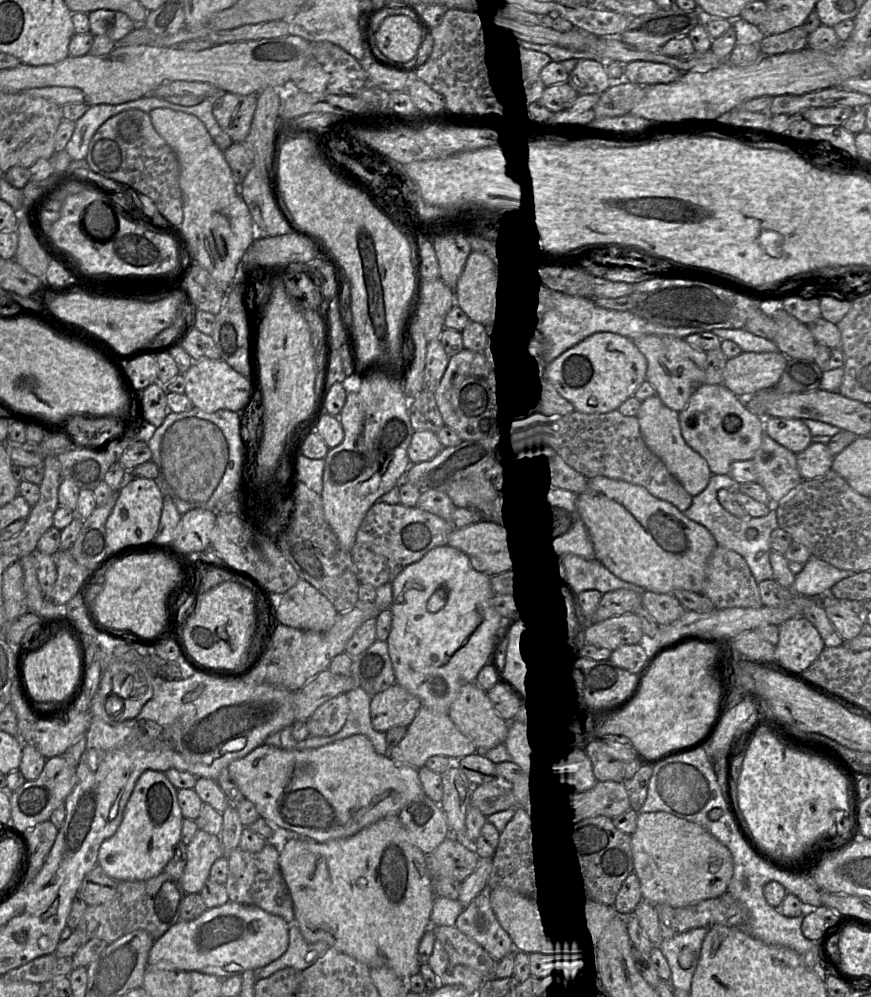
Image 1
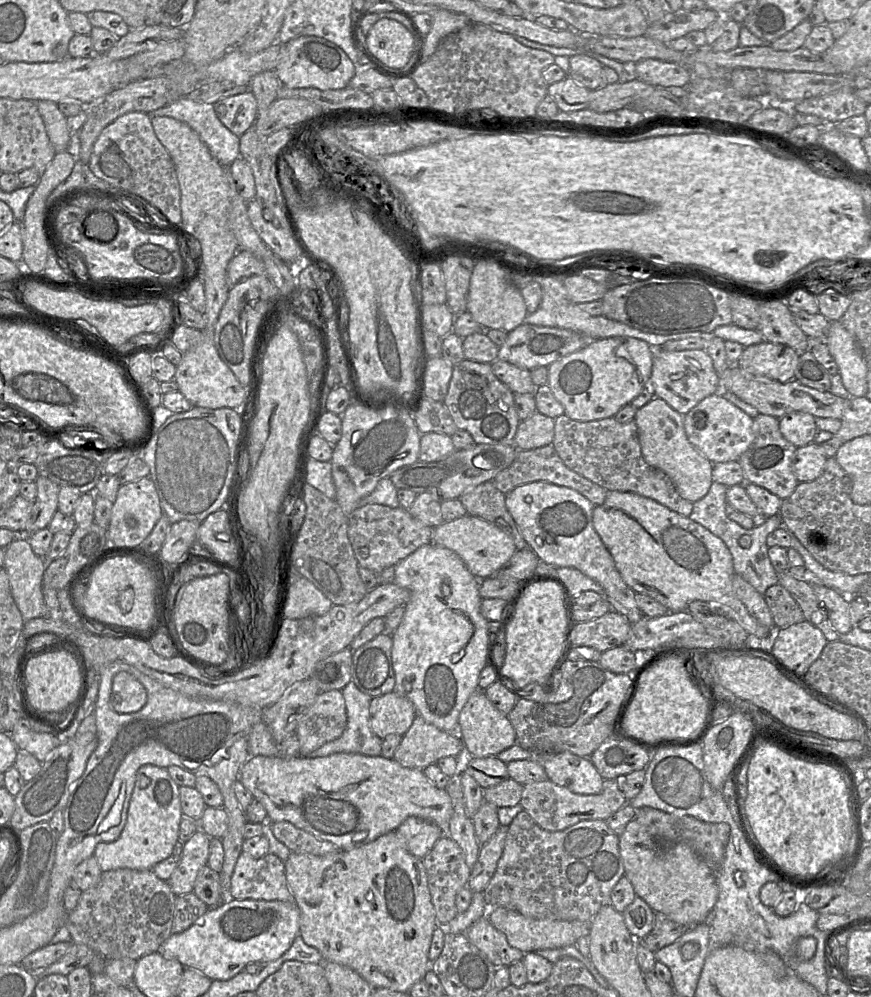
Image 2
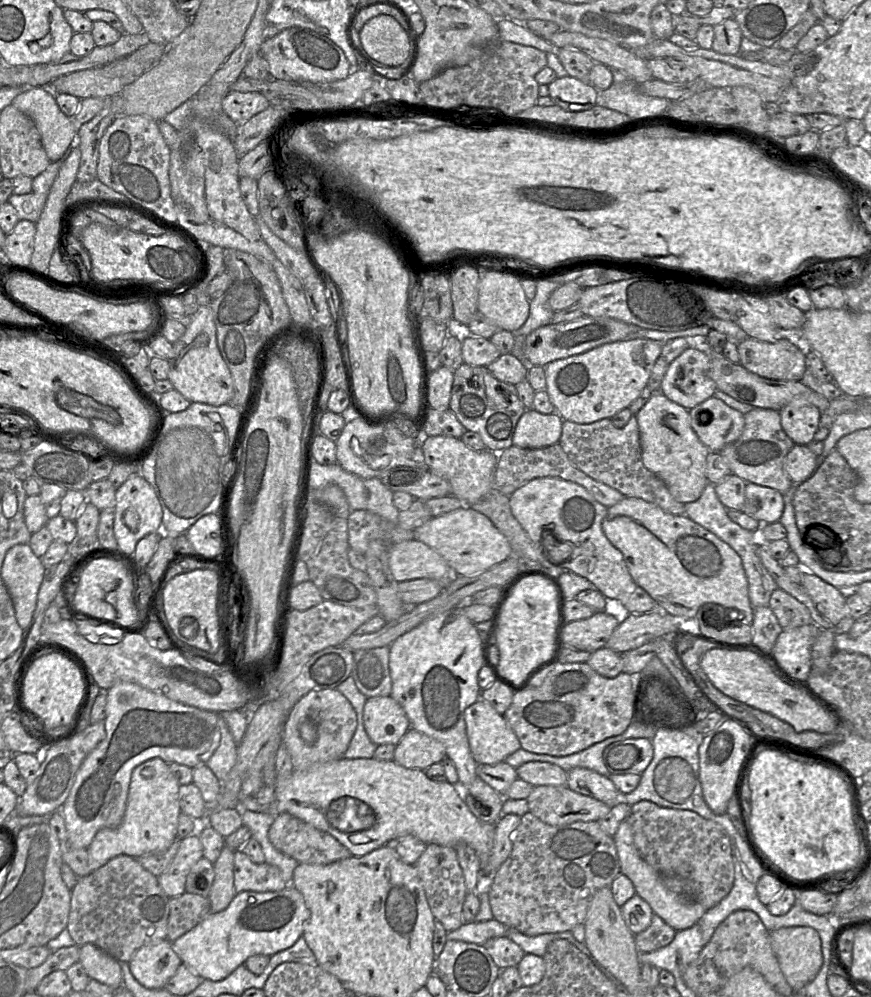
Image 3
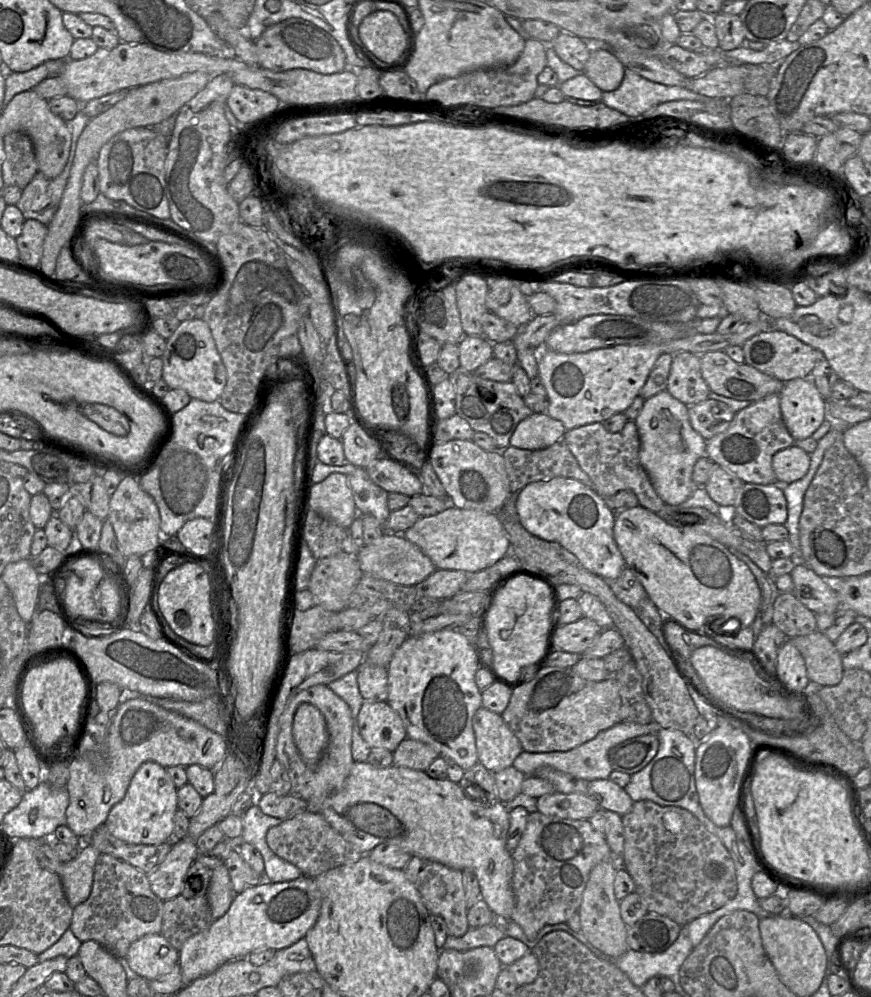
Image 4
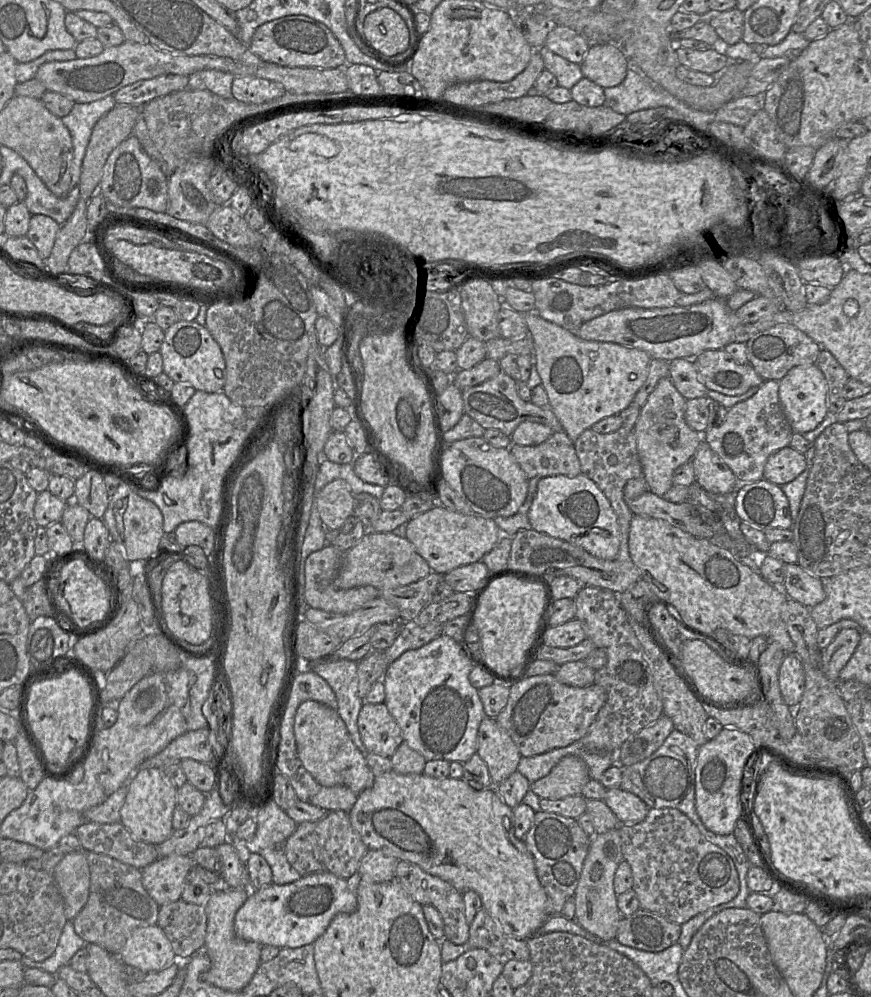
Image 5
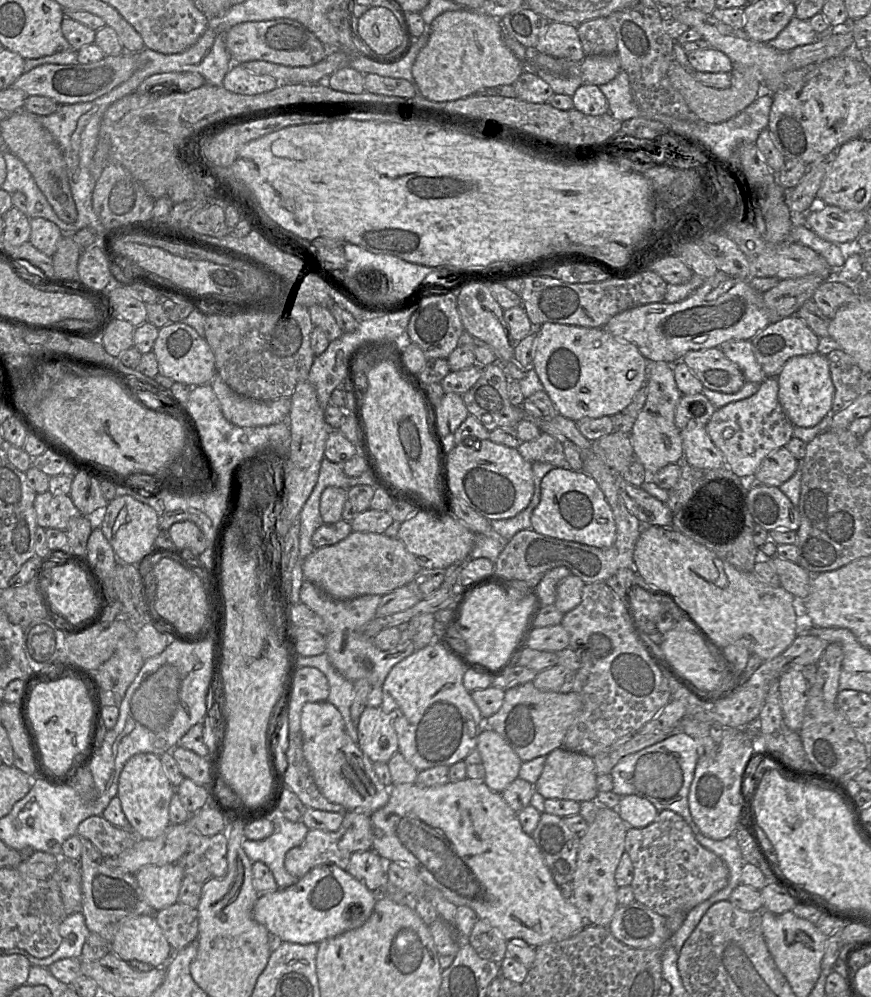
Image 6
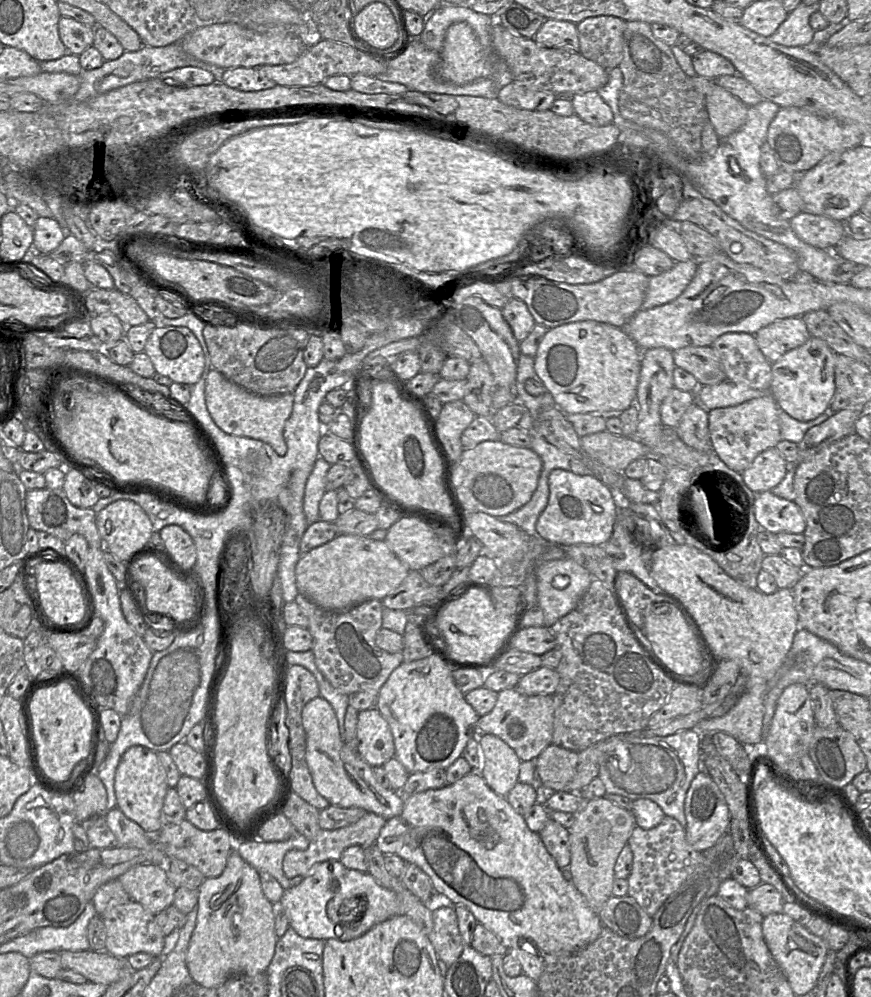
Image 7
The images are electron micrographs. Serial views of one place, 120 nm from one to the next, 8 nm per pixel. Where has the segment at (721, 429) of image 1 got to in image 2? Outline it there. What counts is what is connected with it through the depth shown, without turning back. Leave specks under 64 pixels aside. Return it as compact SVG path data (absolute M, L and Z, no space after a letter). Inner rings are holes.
M712 394L683 416L689 442L712 464L737 461L754 440L753 418L721 397Z

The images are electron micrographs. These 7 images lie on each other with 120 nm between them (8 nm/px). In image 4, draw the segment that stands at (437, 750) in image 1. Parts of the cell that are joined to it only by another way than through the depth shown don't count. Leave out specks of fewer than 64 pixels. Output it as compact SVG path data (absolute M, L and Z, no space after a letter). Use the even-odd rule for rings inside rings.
M405 738L393 752L393 765L425 771L439 754L428 744Z

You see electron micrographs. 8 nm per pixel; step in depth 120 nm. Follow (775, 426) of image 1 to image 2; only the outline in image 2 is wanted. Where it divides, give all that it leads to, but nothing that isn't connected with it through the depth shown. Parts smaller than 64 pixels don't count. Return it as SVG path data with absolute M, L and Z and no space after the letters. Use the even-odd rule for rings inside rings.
M797 411L779 419L779 430L783 437L797 448L814 442L818 431L814 416Z

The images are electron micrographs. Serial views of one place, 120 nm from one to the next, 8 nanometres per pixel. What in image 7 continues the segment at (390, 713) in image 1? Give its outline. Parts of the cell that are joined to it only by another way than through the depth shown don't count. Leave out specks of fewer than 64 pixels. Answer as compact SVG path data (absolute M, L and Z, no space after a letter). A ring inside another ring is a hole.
M376 707L358 711L357 753L370 766L383 766L395 755L388 722Z

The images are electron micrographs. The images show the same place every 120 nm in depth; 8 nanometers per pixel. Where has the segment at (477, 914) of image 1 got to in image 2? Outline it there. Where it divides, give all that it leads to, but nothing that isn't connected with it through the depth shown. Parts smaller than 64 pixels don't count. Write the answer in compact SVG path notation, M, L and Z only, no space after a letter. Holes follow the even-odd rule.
M483 916L473 923L465 935L497 968L509 967L513 963L521 961L525 955L508 943L506 936L491 924L487 916Z

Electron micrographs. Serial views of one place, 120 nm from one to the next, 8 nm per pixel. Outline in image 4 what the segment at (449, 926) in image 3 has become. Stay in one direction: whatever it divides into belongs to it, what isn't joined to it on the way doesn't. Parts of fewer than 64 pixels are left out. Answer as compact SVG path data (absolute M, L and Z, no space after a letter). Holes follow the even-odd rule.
M413 856L403 869L407 879L420 894L421 900L431 915L440 916L446 924L447 934L461 937L469 929L463 875L460 870L441 863Z

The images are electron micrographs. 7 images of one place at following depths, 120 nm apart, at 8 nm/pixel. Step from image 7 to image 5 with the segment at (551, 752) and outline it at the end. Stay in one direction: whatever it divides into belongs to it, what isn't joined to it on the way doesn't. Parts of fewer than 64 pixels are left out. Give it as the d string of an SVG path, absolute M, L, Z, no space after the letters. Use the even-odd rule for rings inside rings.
M566 756L547 776L530 783L529 790L540 799L560 800L568 796L581 795L589 780L586 763L577 756Z

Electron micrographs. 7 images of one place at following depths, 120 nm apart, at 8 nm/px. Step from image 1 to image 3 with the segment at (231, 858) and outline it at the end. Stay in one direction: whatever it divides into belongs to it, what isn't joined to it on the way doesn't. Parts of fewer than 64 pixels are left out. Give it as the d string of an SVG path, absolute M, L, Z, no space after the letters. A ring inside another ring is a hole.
M241 850L234 853L234 887L236 893L244 891L275 892L285 889L287 884L280 870L266 862L254 863Z

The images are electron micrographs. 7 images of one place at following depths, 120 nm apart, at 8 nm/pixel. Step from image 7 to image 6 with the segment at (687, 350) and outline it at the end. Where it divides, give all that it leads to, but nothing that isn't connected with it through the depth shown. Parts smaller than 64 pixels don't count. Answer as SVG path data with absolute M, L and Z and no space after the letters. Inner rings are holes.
M721 348L689 351L683 359L703 387L721 393L736 393L746 380L738 366L730 361Z

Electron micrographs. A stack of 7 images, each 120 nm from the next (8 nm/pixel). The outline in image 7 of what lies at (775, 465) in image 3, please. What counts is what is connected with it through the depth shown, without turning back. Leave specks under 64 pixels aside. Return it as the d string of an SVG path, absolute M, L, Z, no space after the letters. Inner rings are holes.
M770 392L736 406L709 411L708 427L712 449L730 469L739 473L746 470L760 453L776 448L782 440L779 406Z

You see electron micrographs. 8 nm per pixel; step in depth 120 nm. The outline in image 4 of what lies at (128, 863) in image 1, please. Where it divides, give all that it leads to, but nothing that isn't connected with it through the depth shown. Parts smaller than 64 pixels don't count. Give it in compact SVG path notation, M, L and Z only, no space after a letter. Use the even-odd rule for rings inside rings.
M146 761L131 779L124 798L113 806L104 825L116 838L129 844L159 845L173 839L178 788L165 767ZM83 843L79 854L60 866L59 877L72 908L86 901L91 893L94 868L100 852L90 843Z

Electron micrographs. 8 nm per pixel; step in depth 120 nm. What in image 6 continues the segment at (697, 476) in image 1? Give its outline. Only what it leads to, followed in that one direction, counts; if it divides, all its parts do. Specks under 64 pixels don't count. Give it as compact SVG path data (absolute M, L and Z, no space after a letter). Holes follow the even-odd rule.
M661 361L648 362L646 388L646 402L635 419L630 440L635 459L644 466L648 477L651 477L668 464L684 462L681 430L674 421L682 394L676 385L672 364Z

